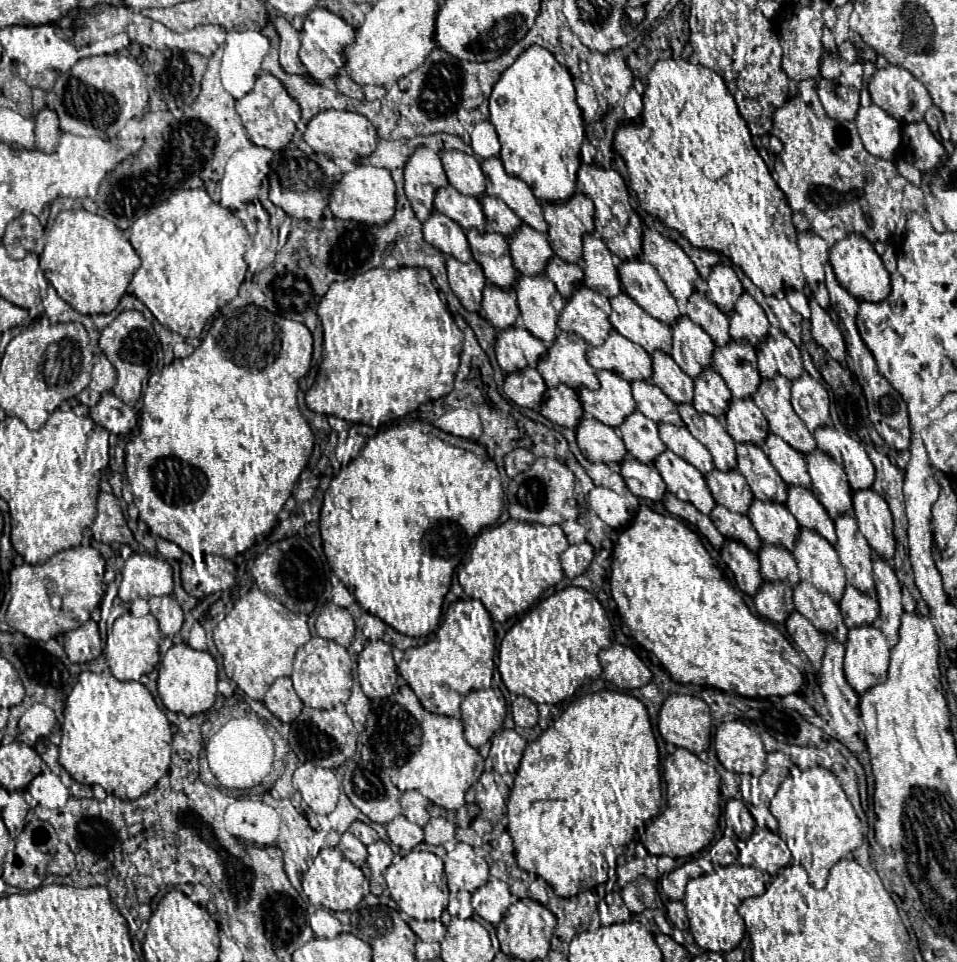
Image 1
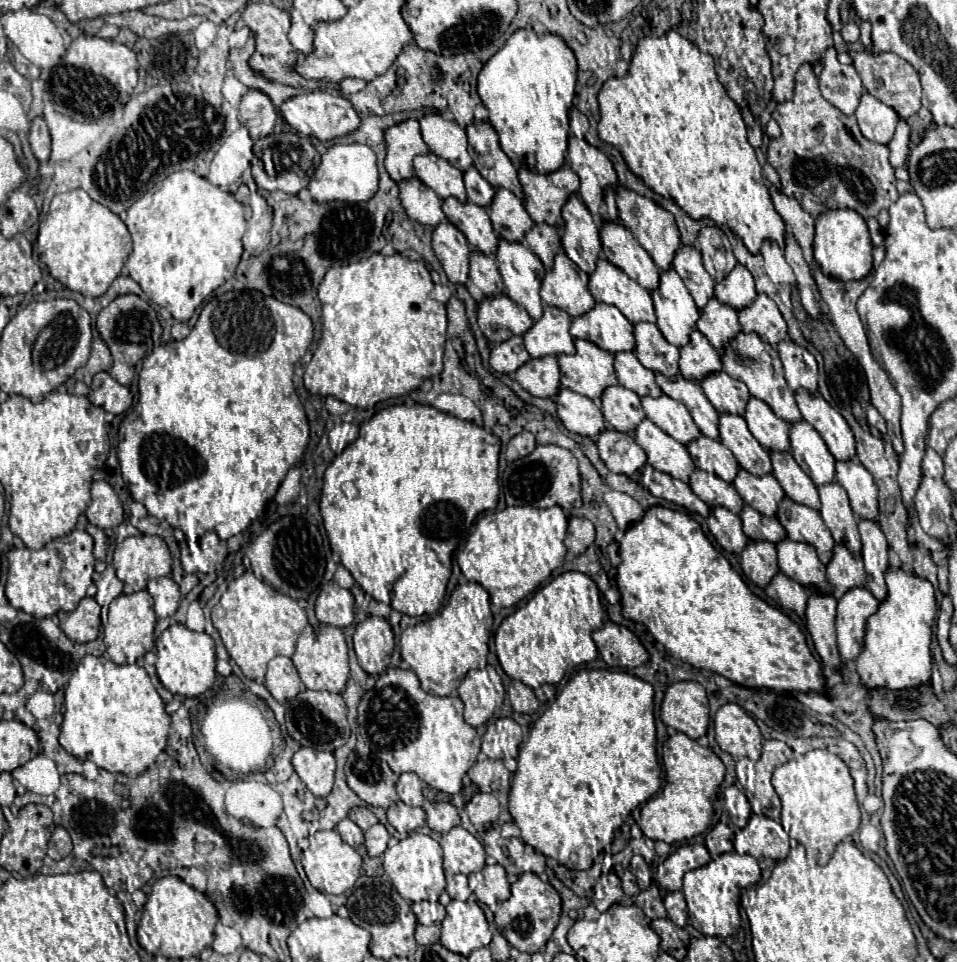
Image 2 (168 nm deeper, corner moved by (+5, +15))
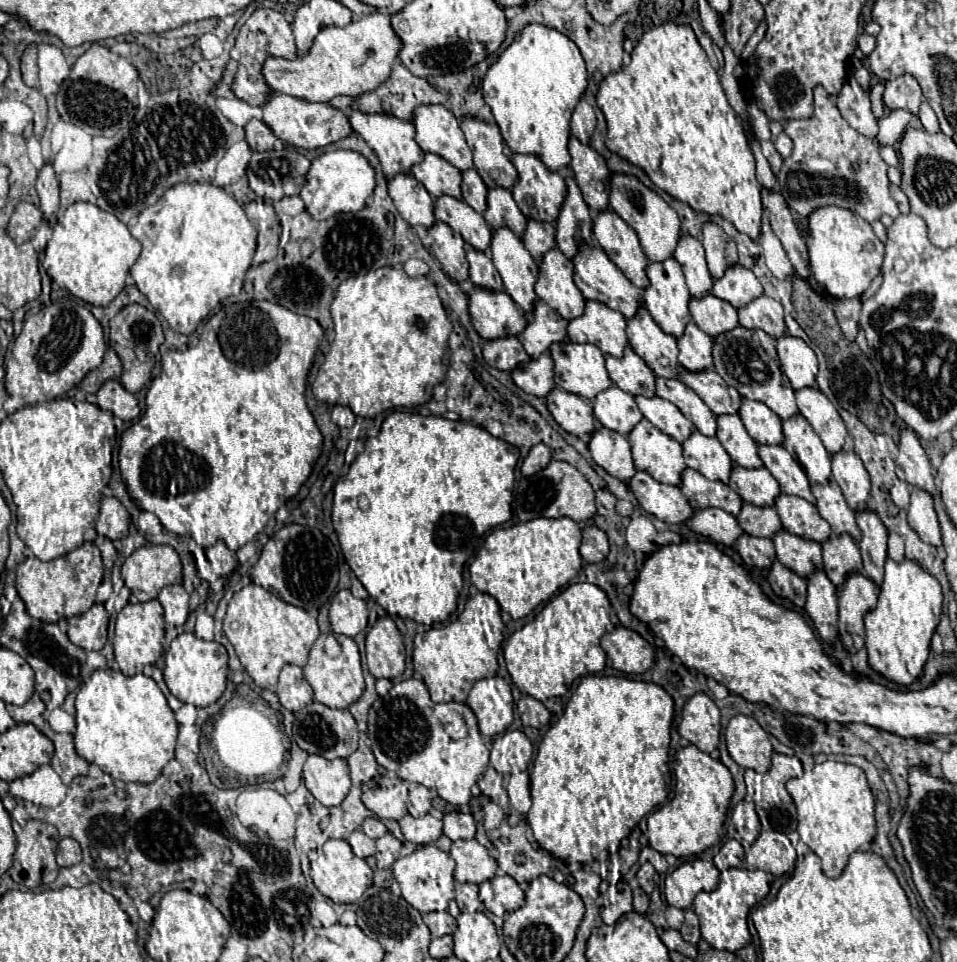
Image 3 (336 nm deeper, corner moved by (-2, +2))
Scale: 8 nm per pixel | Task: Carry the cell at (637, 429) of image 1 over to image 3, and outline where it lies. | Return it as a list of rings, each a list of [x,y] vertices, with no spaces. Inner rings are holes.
[[[617,385],[595,397],[593,413],[603,427],[621,435],[629,435],[633,427],[643,419],[633,395],[621,391]]]

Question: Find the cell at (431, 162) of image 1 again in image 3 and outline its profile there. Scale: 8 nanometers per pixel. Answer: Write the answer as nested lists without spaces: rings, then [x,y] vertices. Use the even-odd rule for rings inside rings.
[[[351,111],[349,121],[353,131],[359,133],[367,141],[367,145],[377,153],[387,179],[393,179],[403,173],[411,173],[411,167],[423,161],[425,153],[415,141],[415,125],[411,121],[401,121],[397,117],[387,117],[387,115],[367,115],[359,111]]]

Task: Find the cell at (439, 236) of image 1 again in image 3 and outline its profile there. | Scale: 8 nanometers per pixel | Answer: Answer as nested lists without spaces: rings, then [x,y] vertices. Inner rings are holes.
[[[399,175],[389,181],[389,195],[399,211],[399,215],[409,223],[409,225],[423,225],[423,227],[433,227],[435,225],[435,201],[415,181],[411,175]]]

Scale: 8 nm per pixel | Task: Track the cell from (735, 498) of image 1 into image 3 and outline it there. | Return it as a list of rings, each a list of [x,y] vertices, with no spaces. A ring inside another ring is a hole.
[[[695,431],[685,443],[683,443],[683,457],[685,465],[695,469],[697,473],[705,475],[707,479],[715,479],[721,483],[729,483],[733,461],[729,453],[723,449],[719,439],[705,437],[699,431]]]

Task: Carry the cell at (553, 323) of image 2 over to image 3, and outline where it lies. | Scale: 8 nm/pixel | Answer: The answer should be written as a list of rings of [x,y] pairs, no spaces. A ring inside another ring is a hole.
[[[537,299],[535,309],[529,317],[527,327],[521,333],[521,341],[531,359],[539,359],[541,353],[549,351],[553,343],[567,341],[567,323],[557,311],[553,311],[545,301]]]

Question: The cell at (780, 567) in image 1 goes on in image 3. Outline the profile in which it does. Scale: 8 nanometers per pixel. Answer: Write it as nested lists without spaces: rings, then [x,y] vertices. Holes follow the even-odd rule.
[[[743,503],[743,509],[737,515],[737,521],[747,535],[767,537],[767,539],[773,539],[773,535],[777,535],[783,527],[773,507],[755,507],[749,503]]]

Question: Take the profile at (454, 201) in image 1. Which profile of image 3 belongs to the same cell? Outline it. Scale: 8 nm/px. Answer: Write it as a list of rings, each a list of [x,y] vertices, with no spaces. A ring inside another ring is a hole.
[[[427,153],[421,163],[417,163],[413,169],[415,179],[433,195],[433,197],[455,197],[463,201],[461,195],[461,171],[455,169],[449,161],[445,161],[439,155]]]

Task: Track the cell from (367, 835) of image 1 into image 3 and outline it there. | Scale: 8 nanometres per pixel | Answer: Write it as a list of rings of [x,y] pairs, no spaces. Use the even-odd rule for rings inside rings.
[[[369,817],[369,819],[365,819],[361,829],[363,829],[365,835],[371,837],[371,839],[379,839],[379,837],[383,837],[383,835],[387,833],[387,827],[385,827],[377,817]]]

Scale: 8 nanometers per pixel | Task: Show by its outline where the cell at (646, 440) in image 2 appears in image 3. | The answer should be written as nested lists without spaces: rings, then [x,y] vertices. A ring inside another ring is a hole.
[[[643,419],[631,433],[629,443],[633,451],[635,467],[649,473],[659,483],[681,485],[681,473],[685,471],[681,445]]]

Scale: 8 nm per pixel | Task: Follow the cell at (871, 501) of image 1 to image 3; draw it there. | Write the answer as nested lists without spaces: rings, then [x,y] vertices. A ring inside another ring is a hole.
[[[843,449],[831,457],[831,463],[833,463],[833,479],[841,487],[847,505],[857,513],[867,511],[871,481],[861,459],[853,451]]]

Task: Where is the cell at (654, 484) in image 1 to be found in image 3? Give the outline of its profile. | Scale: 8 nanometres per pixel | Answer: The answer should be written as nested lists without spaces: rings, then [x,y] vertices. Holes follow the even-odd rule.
[[[605,427],[597,429],[591,435],[589,451],[597,465],[601,465],[609,475],[625,483],[637,473],[633,457],[631,457],[631,447],[625,435],[619,435]]]

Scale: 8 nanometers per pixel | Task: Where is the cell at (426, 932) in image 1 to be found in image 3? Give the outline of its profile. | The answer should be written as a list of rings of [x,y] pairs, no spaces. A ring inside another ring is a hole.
[[[443,911],[443,913],[425,913],[423,921],[429,927],[431,937],[441,937],[441,935],[453,933],[457,929],[455,919],[447,911]]]

